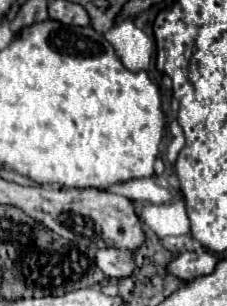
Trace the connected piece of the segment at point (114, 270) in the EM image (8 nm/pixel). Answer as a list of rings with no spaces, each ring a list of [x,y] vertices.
[[[104,249],[96,255],[98,267],[104,271],[110,279],[126,279],[134,273],[134,257],[130,251],[118,251],[118,249]]]

